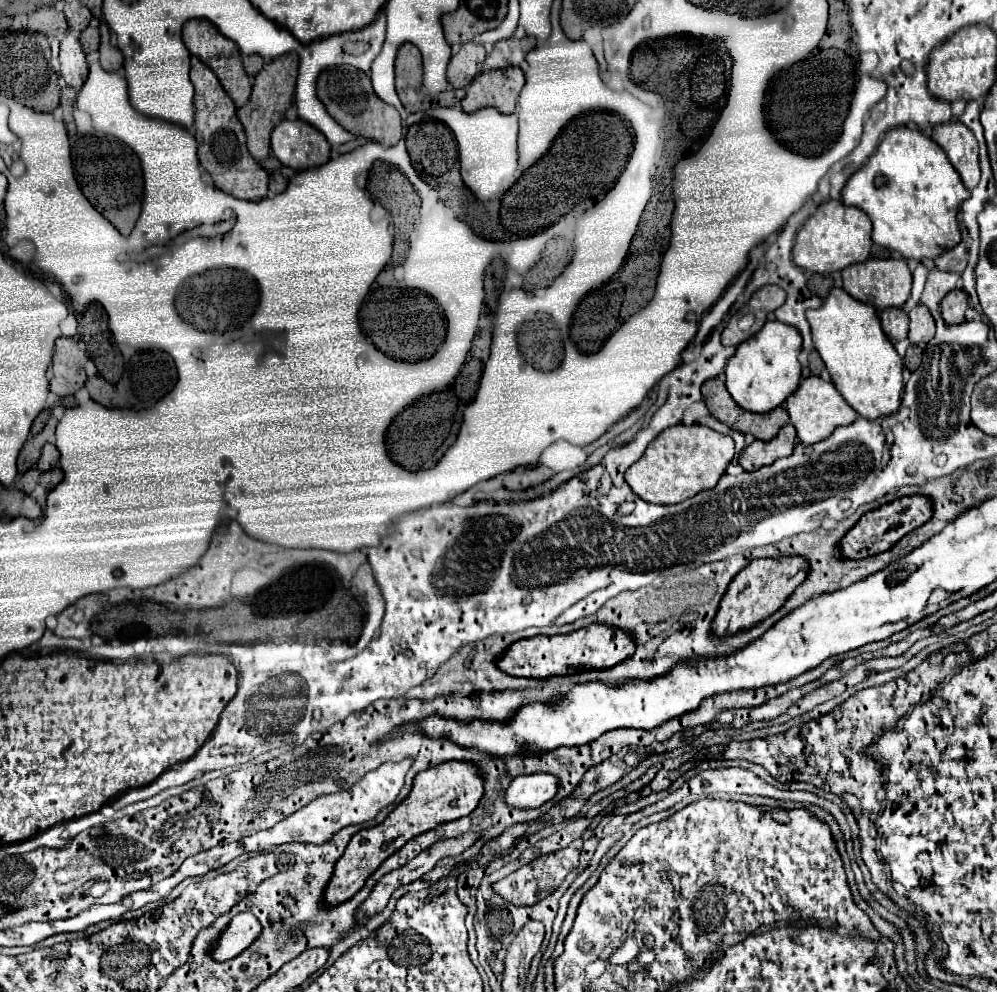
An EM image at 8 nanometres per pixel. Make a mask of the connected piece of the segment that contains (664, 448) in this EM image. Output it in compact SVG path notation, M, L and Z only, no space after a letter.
M675 424L663 430L645 450L645 454L627 470L625 480L631 490L651 504L679 504L697 492L717 486L727 464L735 456L735 444L707 426Z

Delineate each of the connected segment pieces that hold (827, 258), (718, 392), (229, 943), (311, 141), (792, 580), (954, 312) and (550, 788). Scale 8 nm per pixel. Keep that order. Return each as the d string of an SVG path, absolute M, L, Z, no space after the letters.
M829 200L821 204L815 214L803 224L797 232L795 246L793 246L793 262L809 272L825 274L825 272L839 272L849 264L857 264L867 260L871 252L871 220L859 208L847 208L839 200Z
M719 378L707 380L701 388L703 400L709 408L709 412L723 424L727 424L731 430L737 430L741 434L751 434L757 440L771 440L779 434L779 430L789 422L789 414L779 408L771 414L753 414L743 410L735 404L731 394L727 392L725 384Z
M251 912L237 914L231 920L229 928L223 932L223 936L215 942L211 956L219 962L231 960L245 948L249 948L259 938L259 934L261 934L261 922Z
M283 120L271 134L273 154L283 166L293 170L307 170L321 166L329 160L331 146L319 130L303 120Z
M803 558L751 560L749 566L735 576L727 594L723 596L721 608L711 622L711 634L717 638L727 638L763 622L783 606L789 594L805 580L807 570L809 566L807 566L807 560Z
M951 290L941 302L941 316L947 324L961 324L965 320L967 306L967 294L963 290Z
M537 772L519 776L507 790L507 804L515 808L539 808L559 792L559 778L553 774Z

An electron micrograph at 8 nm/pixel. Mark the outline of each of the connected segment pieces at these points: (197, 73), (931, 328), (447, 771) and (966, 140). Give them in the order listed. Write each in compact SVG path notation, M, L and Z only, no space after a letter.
M197 62L191 68L191 82L195 86L195 138L199 142L199 162L211 176L213 184L241 200L261 200L267 196L267 172L255 162L245 146L243 126L235 116L235 104L227 98L215 74Z
M919 304L909 312L911 318L911 330L909 330L909 342L911 344L923 344L929 342L935 336L935 322L931 312Z
M445 762L435 768L427 768L419 772L413 780L413 788L409 796L395 806L395 810L373 828L365 828L357 832L351 842L347 844L343 856L337 860L333 876L325 888L323 900L329 908L351 900L365 884L365 880L387 860L391 854L399 852L411 838L425 834L439 824L459 820L465 814L471 814L483 796L483 774L473 762Z
M951 120L933 128L933 140L947 152L947 158L959 172L963 184L973 190L979 184L981 172L977 140L971 130L963 122Z

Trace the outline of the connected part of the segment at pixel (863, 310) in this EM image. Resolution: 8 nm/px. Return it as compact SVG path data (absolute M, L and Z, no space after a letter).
M835 288L819 310L807 312L807 320L811 324L813 344L821 354L835 388L849 406L869 420L893 414L901 404L903 362L893 344L885 340L883 330L879 330L877 310L851 298L843 288Z

